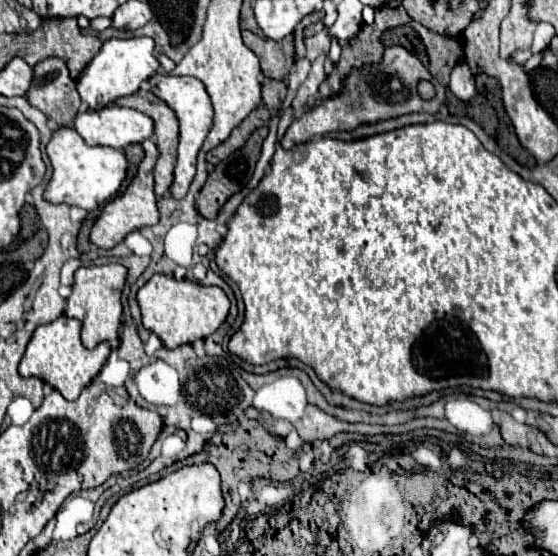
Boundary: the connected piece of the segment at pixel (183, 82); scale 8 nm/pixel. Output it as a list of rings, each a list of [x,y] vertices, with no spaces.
[[[154,74],[150,80],[150,90],[164,100],[178,116],[180,120],[180,146],[178,146],[178,162],[174,168],[174,182],[170,186],[170,194],[174,198],[184,198],[192,178],[196,174],[196,156],[200,152],[200,146],[204,142],[204,138],[210,132],[210,124],[212,124],[212,104],[210,104],[210,96],[206,92],[206,86],[198,80],[198,78],[188,78],[188,76],[170,76],[170,74]]]

